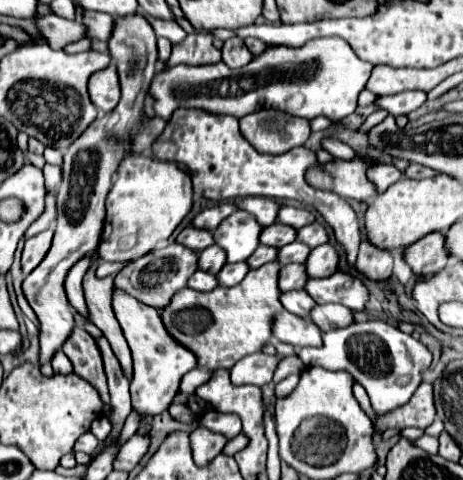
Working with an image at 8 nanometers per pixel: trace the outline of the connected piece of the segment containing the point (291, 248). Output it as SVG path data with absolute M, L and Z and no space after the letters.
M293 241L293 243L289 243L289 245L285 245L285 247L279 249L279 253L277 253L277 263L279 263L281 267L285 267L285 265L289 265L289 263L305 263L309 251L311 251L311 249L309 249L305 243Z

